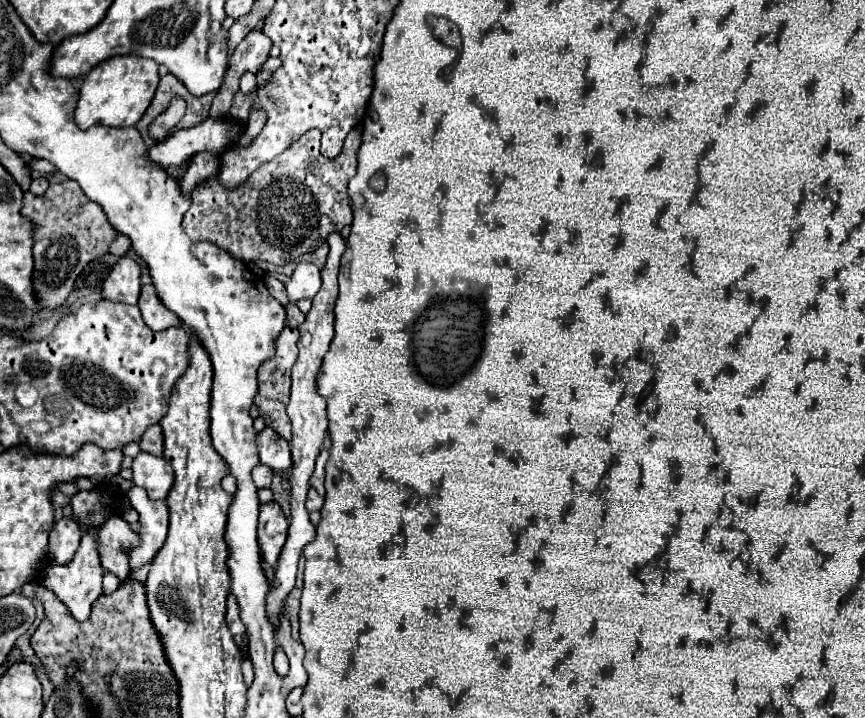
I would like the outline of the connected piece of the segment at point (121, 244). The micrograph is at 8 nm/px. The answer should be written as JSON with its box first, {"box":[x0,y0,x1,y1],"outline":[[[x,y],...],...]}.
{"box":[108,235,130,257],"outline":[[[118,235],[118,237],[112,241],[112,245],[110,245],[108,251],[110,251],[112,255],[118,255],[118,257],[126,255],[126,253],[130,251],[130,239],[128,239],[126,235]]]}

